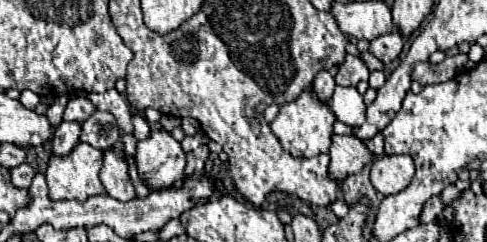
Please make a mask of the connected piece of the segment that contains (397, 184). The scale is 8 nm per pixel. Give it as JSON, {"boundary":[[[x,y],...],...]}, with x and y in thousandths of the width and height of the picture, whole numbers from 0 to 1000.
{"boundary":[[[786,640],[766,665],[762,764],[786,806],[807,806],[828,789],[848,723],[852,682],[840,640]]]}

